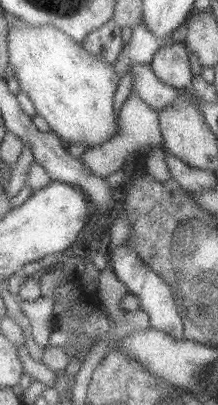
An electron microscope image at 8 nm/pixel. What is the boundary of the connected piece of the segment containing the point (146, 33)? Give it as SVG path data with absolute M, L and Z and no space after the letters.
M143 24L133 25L131 37L122 45L119 55L112 63L113 71L117 77L121 77L135 64L149 64L153 54L160 48L161 40L157 39L147 26Z

